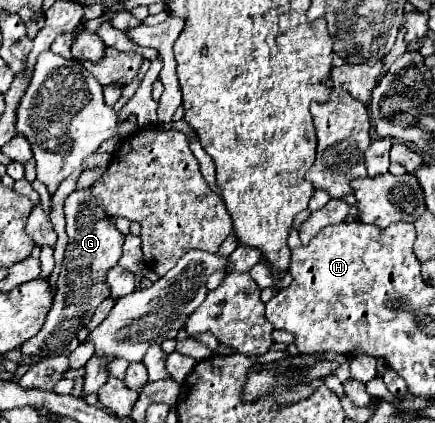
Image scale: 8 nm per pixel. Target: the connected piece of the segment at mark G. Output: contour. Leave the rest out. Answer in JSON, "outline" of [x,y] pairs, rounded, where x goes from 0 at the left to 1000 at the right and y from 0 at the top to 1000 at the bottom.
{"outline":[[[202,447],[170,452],[156,461],[147,480],[147,508],[161,574],[152,584],[143,636],[133,650],[133,688],[92,787],[46,820],[51,835],[83,849],[133,835],[179,792],[189,773],[202,768],[202,759],[216,745],[216,730],[253,697],[244,650],[280,608],[285,556],[257,527],[248,527],[248,508],[230,499],[230,489],[221,489],[216,470],[202,466]]]}

